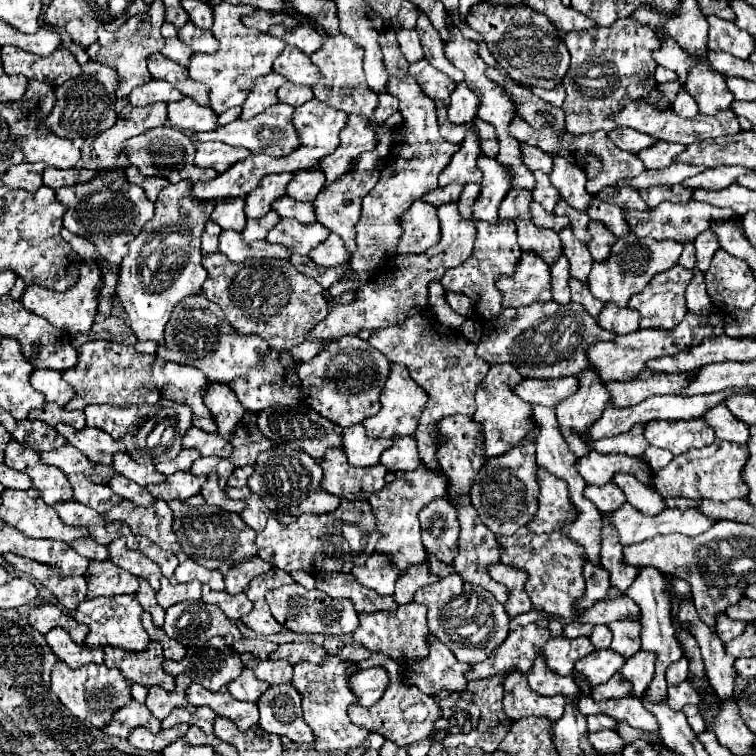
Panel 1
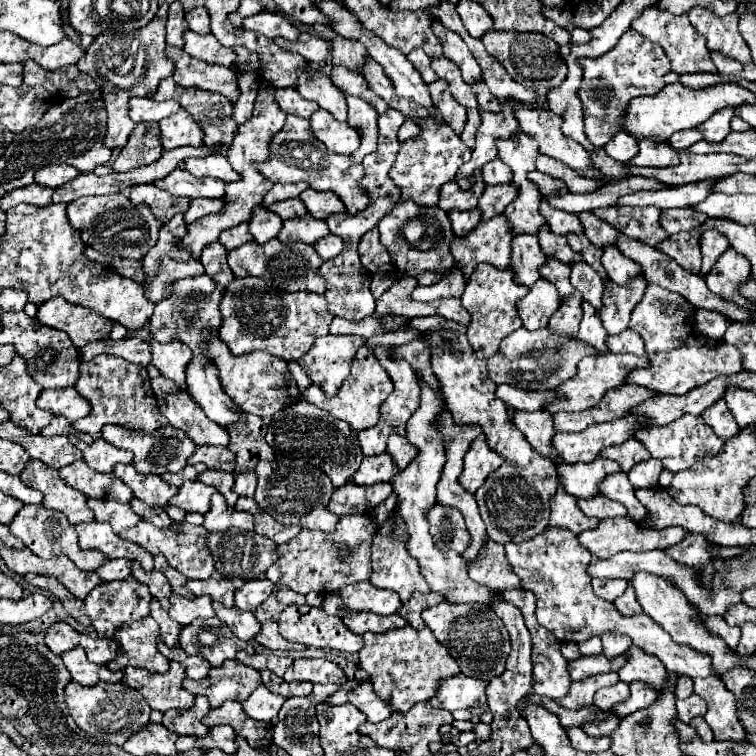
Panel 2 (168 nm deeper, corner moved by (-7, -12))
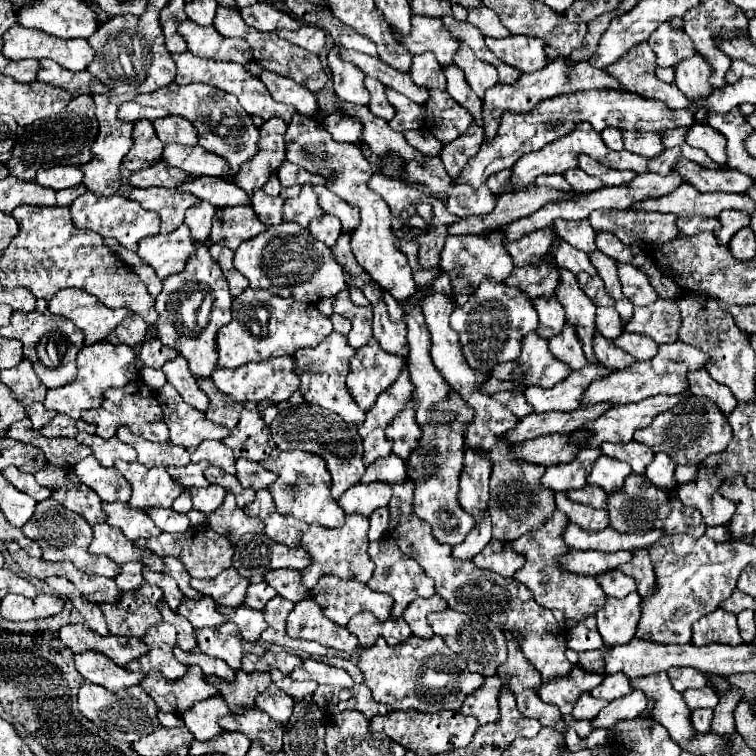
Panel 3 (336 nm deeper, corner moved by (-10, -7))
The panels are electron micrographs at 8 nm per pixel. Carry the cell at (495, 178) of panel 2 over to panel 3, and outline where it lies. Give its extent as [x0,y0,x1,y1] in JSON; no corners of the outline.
[486,169,512,195]

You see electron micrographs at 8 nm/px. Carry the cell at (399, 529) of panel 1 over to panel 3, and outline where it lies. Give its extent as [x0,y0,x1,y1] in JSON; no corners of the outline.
[368,535,436,617]

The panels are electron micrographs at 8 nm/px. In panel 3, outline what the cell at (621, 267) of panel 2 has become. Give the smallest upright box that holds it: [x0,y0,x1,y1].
[618,263,656,305]

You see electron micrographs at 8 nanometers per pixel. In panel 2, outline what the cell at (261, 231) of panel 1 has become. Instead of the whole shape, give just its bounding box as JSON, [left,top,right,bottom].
[249,206,283,244]

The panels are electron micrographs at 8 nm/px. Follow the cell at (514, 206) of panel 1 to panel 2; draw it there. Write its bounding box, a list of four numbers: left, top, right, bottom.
[511,236,547,286]

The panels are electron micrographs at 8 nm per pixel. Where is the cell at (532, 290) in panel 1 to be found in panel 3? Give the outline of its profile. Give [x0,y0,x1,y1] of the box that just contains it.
[534,299,566,339]

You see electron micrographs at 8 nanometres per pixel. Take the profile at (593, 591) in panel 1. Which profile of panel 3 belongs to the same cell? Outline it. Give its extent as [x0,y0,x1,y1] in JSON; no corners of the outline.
[596,569,636,599]

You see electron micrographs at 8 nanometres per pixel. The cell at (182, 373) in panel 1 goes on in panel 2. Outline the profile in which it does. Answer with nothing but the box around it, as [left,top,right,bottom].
[151,376,229,446]

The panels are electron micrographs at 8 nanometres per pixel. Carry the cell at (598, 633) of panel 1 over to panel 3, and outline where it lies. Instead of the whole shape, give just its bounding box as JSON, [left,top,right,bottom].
[596,591,642,645]

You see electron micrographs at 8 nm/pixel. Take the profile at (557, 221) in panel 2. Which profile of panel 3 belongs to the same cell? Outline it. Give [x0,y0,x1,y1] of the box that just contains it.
[554,219,596,251]

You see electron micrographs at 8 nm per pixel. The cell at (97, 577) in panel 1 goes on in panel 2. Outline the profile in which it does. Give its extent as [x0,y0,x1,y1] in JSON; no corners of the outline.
[85,578,151,638]

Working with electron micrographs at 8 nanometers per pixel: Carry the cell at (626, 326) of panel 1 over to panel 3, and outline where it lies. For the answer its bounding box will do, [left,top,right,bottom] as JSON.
[614,331,658,361]

